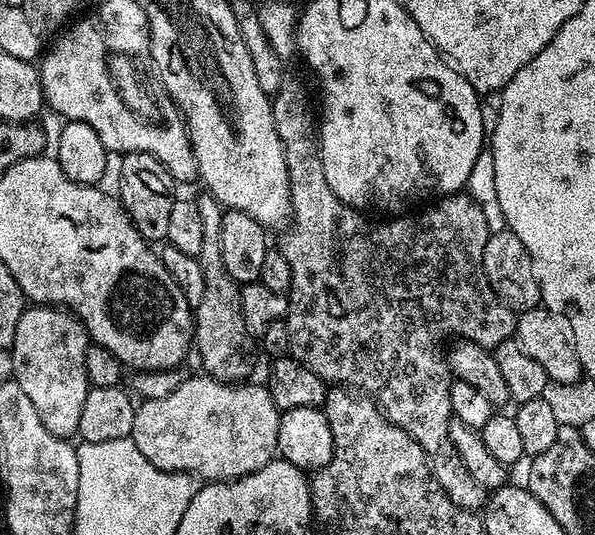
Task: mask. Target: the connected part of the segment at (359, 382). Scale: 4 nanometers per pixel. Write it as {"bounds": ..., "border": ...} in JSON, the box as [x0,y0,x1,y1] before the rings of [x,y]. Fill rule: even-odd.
{"bounds":[271,82,516,511],"border":[[[290,82],[280,86],[271,98],[273,124],[283,142],[291,185],[289,229],[282,235],[281,243],[285,260],[289,260],[293,272],[285,319],[291,341],[290,357],[305,364],[305,368],[322,378],[324,383],[346,384],[370,396],[392,426],[401,428],[421,444],[445,496],[462,510],[482,511],[489,492],[469,476],[469,470],[461,464],[461,456],[457,456],[457,448],[453,448],[449,436],[453,417],[449,388],[453,375],[444,351],[439,349],[446,338],[494,348],[515,333],[516,311],[495,294],[482,268],[485,244],[492,234],[485,224],[485,212],[481,212],[470,193],[460,192],[440,197],[436,206],[412,218],[370,222],[366,213],[345,205],[333,196],[333,188],[325,184],[325,172],[319,159],[316,115],[315,118],[311,115],[306,92],[297,83]]]}

